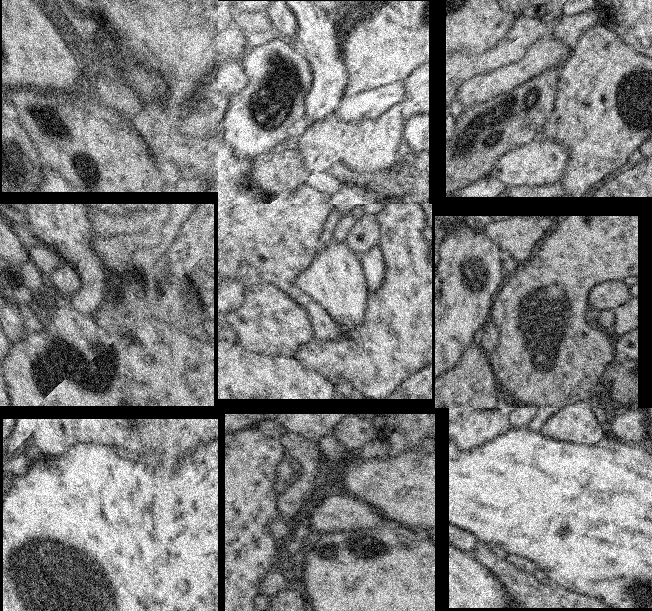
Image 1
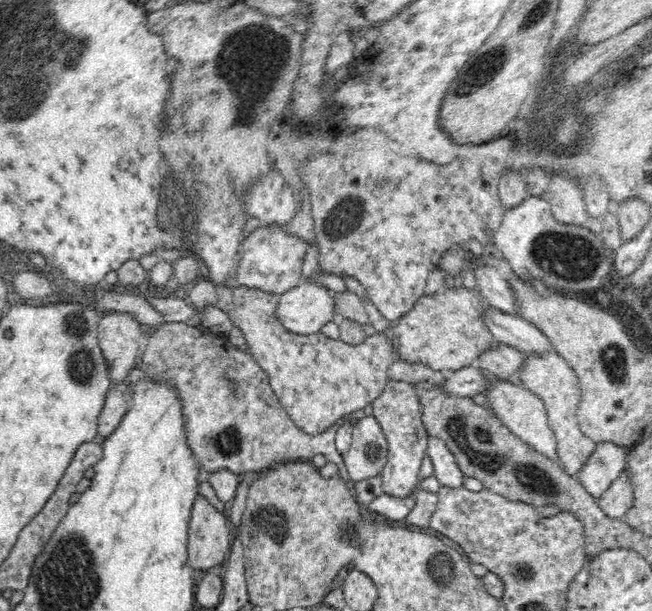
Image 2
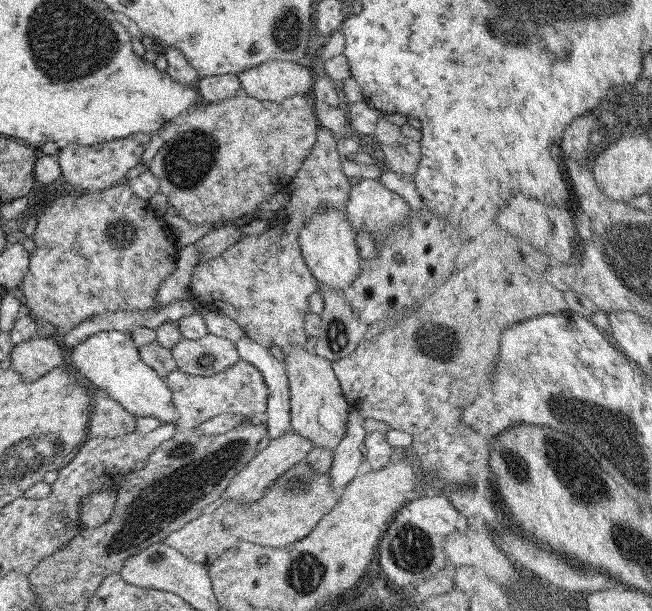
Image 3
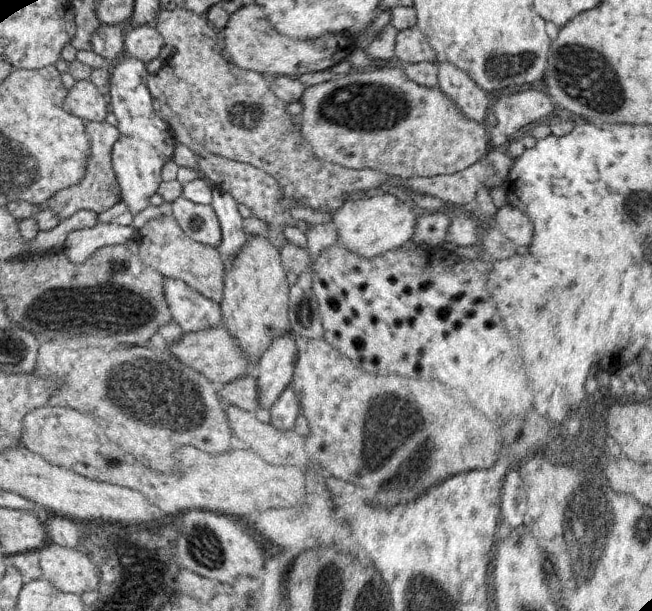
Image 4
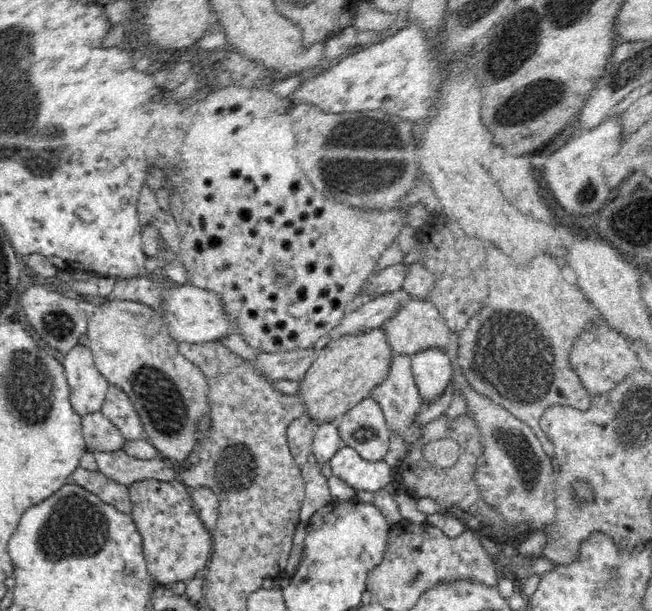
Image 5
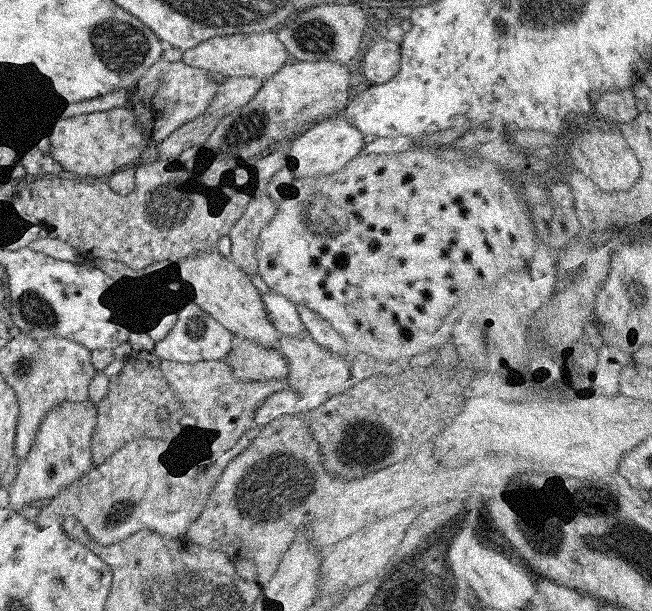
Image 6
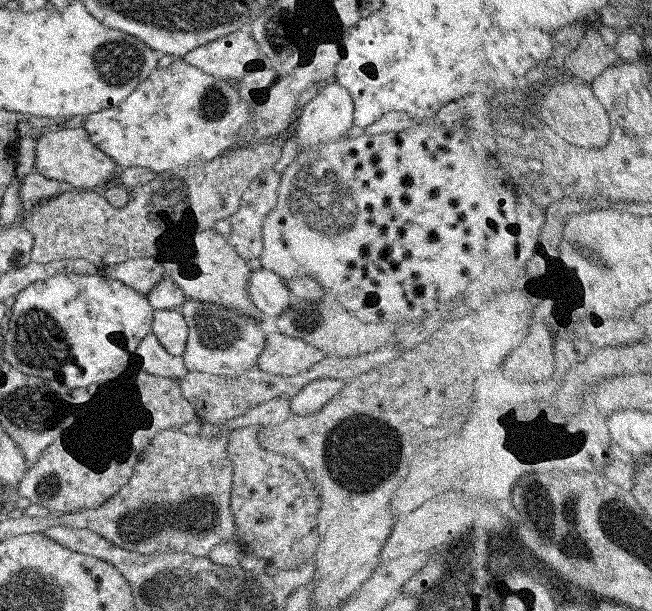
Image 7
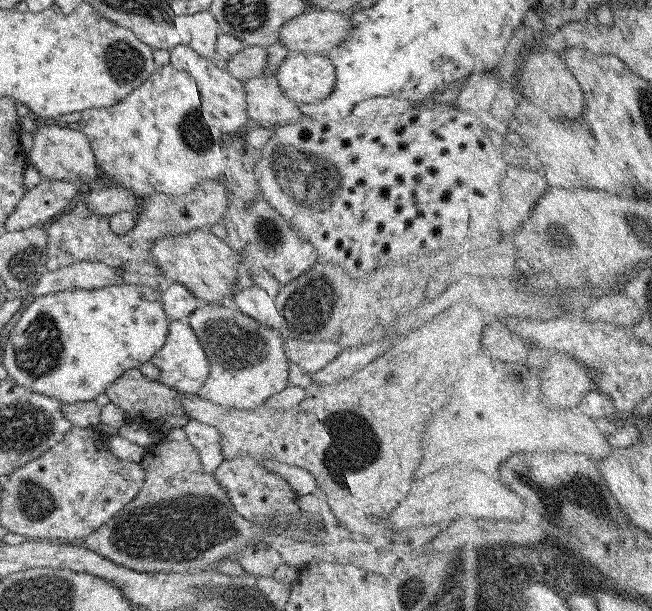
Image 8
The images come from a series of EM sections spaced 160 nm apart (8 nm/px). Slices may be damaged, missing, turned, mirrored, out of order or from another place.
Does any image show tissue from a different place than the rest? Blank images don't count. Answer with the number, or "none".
none

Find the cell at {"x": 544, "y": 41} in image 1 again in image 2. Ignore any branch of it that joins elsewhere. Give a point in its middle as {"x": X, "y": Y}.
{"x": 521, "y": 410}

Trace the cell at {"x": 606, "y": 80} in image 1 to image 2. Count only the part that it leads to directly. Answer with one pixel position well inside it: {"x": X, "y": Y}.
{"x": 537, "y": 556}

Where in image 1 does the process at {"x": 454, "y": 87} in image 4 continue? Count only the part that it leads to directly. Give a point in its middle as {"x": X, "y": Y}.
{"x": 340, "y": 512}

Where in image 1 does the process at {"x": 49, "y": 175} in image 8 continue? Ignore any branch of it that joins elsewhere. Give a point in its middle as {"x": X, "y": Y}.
{"x": 575, "y": 421}

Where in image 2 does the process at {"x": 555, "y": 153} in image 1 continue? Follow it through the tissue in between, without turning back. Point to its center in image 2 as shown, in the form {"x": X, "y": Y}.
{"x": 446, "y": 468}

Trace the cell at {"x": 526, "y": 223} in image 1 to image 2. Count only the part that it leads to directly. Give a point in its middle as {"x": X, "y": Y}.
{"x": 397, "y": 411}

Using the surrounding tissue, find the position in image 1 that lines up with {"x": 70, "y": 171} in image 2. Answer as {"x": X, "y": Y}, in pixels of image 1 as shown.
{"x": 183, "y": 557}

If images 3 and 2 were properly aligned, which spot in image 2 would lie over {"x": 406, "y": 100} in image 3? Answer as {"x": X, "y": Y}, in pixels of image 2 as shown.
{"x": 131, "y": 224}

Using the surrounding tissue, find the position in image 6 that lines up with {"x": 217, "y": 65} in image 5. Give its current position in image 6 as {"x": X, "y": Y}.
{"x": 568, "y": 211}

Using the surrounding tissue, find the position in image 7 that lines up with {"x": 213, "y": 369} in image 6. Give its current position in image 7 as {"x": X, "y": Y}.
{"x": 226, "y": 378}

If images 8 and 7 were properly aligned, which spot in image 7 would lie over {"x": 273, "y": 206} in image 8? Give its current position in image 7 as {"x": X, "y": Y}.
{"x": 273, "y": 210}

